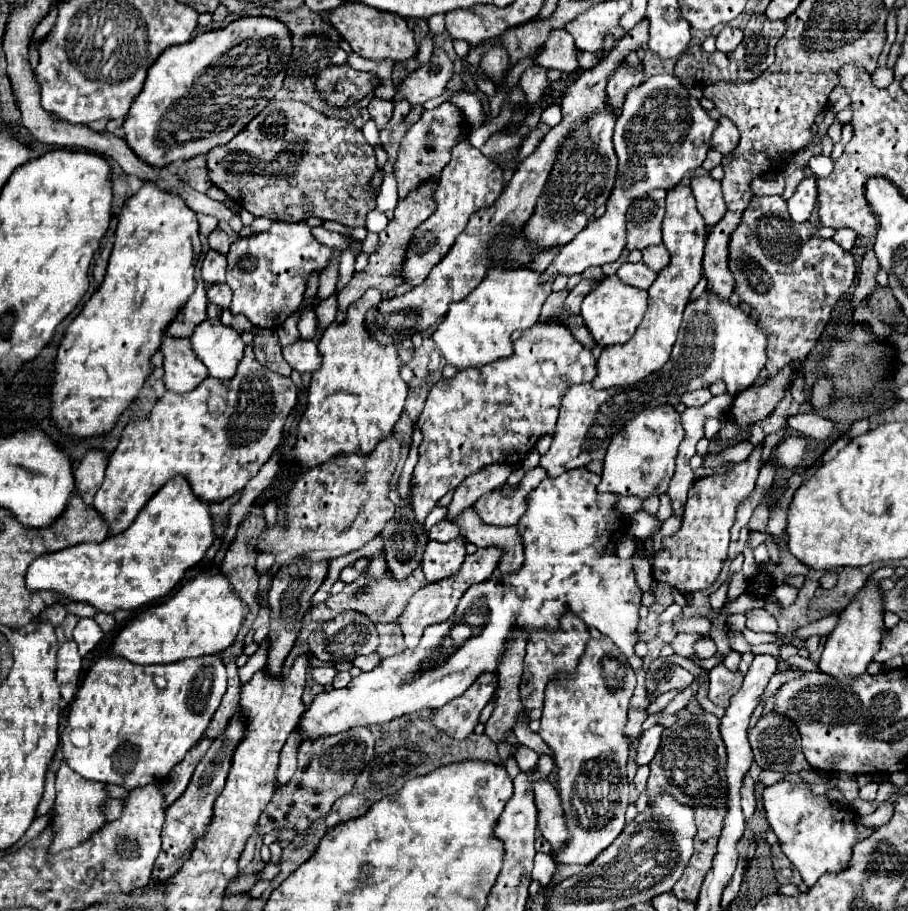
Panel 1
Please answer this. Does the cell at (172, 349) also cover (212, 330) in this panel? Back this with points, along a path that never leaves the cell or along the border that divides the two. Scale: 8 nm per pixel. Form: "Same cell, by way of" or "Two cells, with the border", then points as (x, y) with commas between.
Two cells, with the border (190, 339), (192, 341), (192, 348), (194, 349), (196, 356), (206, 365), (209, 377)

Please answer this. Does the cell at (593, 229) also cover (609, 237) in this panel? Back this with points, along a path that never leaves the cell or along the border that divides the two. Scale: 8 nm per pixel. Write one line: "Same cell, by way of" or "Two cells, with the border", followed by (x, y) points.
Same cell, by way of (601, 236)

